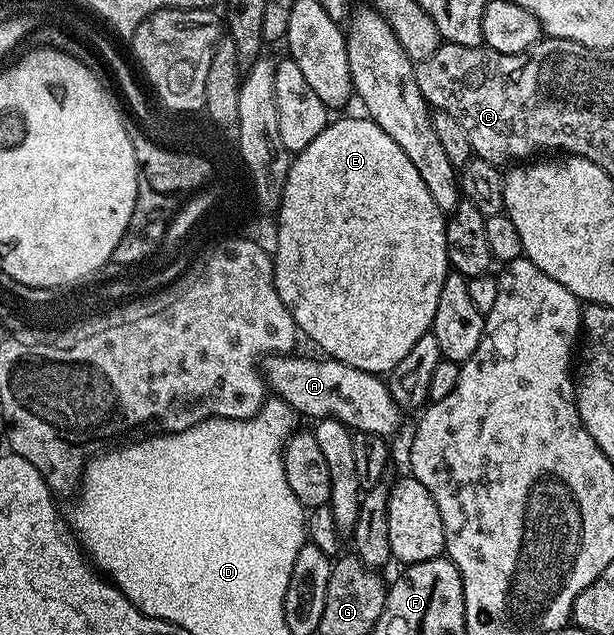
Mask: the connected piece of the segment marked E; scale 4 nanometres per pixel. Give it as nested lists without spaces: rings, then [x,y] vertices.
[[[346,116],[343,120],[331,119],[308,146],[304,146],[302,152],[297,153],[291,159],[290,169],[286,185],[282,191],[282,203],[278,206],[276,219],[278,219],[278,249],[273,249],[274,261],[274,285],[276,294],[280,294],[280,302],[288,306],[288,314],[292,314],[294,324],[299,333],[306,336],[319,348],[319,353],[325,354],[329,359],[339,360],[348,366],[356,366],[356,370],[373,372],[375,374],[389,374],[420,342],[425,332],[434,327],[434,315],[436,314],[436,302],[440,302],[440,289],[444,287],[444,278],[450,268],[450,259],[446,253],[446,221],[447,217],[432,202],[432,194],[428,194],[428,186],[420,179],[416,166],[412,166],[408,154],[376,126],[376,122],[369,118],[358,116]]]

